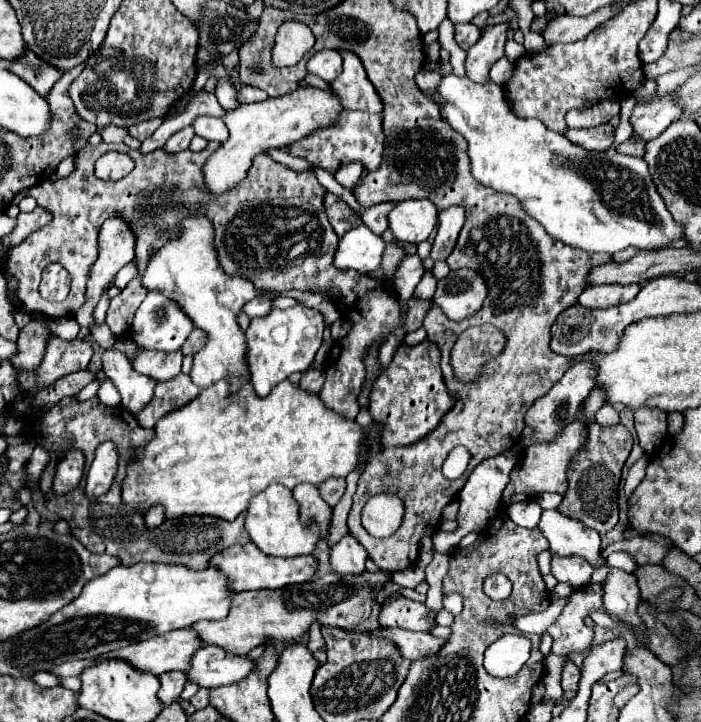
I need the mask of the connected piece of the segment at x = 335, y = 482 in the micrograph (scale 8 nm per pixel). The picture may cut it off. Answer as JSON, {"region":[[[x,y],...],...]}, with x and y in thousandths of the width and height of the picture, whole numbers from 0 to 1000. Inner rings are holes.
{"region":[[[466,662],[455,670],[455,679],[464,695],[469,695],[469,701],[478,701],[492,681],[492,662]]]}

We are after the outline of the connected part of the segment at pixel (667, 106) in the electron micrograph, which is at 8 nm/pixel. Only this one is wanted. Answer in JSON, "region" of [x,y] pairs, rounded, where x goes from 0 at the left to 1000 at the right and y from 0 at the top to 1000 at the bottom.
{"region":[[[951,133],[929,144],[909,144],[897,163],[903,175],[903,188],[909,188],[909,194],[917,199],[937,191],[963,166],[966,147],[960,147],[960,141],[954,141]]]}

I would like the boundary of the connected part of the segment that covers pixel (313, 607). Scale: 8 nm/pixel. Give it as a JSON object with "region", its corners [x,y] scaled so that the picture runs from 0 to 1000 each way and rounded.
{"region":[[[521,792],[515,798],[489,798],[489,795],[466,795],[452,806],[435,806],[435,809],[415,809],[407,814],[395,817],[364,817],[364,820],[338,820],[330,825],[330,845],[324,856],[318,859],[287,859],[278,861],[272,870],[284,878],[290,892],[304,892],[318,898],[321,903],[330,906],[352,906],[355,900],[378,892],[381,884],[395,886],[395,889],[427,889],[427,884],[441,873],[447,859],[455,859],[458,867],[481,867],[489,873],[506,873],[512,861],[524,859],[529,850],[529,834],[535,831],[535,823],[529,817],[532,809],[546,809],[555,806],[558,798],[549,795],[529,795]]]}

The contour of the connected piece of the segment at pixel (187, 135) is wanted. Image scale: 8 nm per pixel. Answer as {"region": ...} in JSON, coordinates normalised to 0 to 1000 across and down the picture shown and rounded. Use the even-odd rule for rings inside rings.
{"region":[[[264,175],[264,177],[258,177],[255,183],[250,183],[250,186],[235,197],[233,208],[235,208],[235,211],[258,211],[258,208],[270,205],[270,197],[272,197],[275,188],[278,188],[278,186],[275,186],[275,177],[272,177],[272,175]]]}

